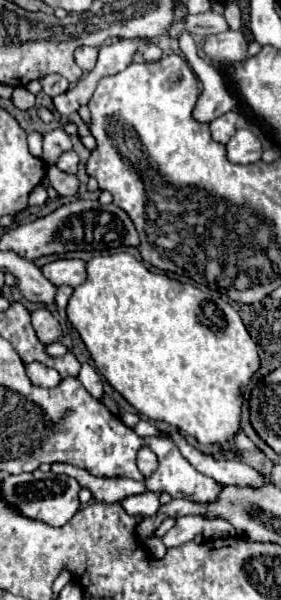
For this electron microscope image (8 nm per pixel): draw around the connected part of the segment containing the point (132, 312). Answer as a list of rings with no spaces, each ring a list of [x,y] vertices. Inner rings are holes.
[[[127,252],[91,258],[85,268],[87,280],[73,288],[67,304],[67,320],[79,332],[97,372],[147,418],[167,422],[201,444],[231,440],[239,432],[241,390],[259,370],[257,346],[239,314],[219,292],[203,292],[165,274],[149,272]]]

